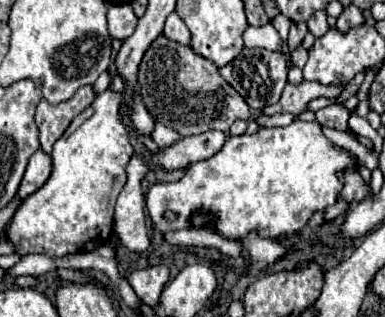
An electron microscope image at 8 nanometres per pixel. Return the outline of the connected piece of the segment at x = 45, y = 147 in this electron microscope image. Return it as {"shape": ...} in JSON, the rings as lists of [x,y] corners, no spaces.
{"shape":[[[92,85],[80,87],[72,99],[60,103],[60,105],[50,105],[46,101],[40,101],[36,107],[36,125],[40,131],[40,149],[44,153],[52,151],[52,145],[56,139],[62,137],[62,133],[68,129],[72,119],[82,113],[92,101],[94,101],[94,91]]]}

